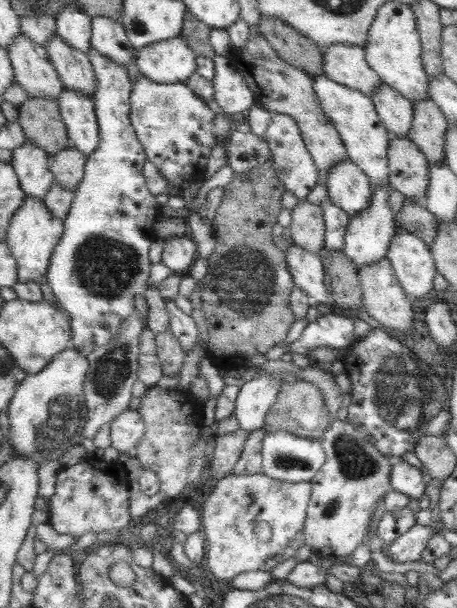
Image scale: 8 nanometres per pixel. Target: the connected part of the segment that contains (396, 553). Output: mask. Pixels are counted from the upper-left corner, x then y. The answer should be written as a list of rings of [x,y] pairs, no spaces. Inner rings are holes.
[[[417,523],[396,542],[384,549],[384,554],[394,562],[418,562],[421,560],[428,541],[435,535],[435,529]]]

